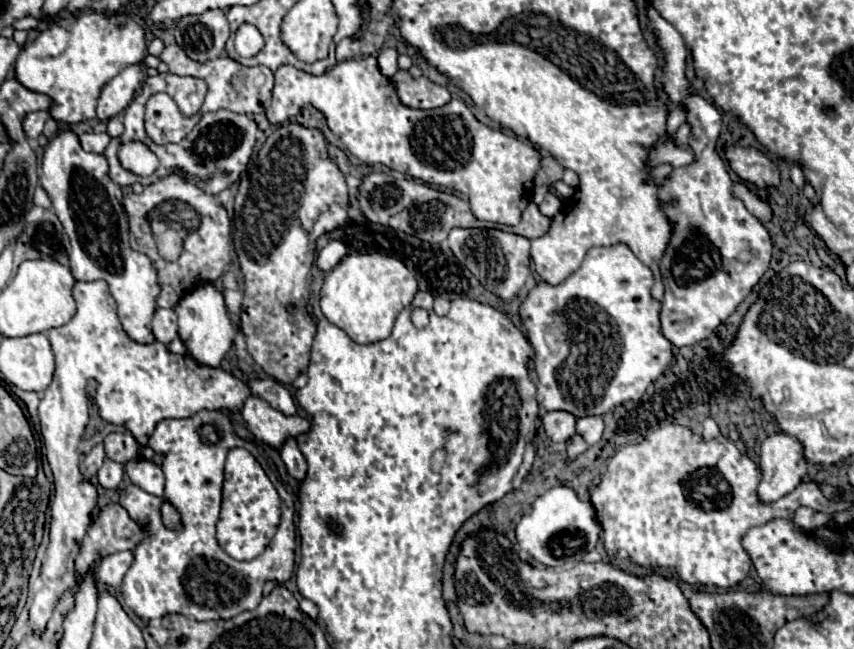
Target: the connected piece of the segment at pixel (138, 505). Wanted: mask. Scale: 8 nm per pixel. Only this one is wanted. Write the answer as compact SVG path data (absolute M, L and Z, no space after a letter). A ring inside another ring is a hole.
M200 410L196 416L186 420L162 420L156 424L152 438L148 442L154 452L164 456L162 472L166 476L164 498L172 502L182 514L184 532L164 532L164 524L156 504L162 504L160 498L146 494L136 486L128 486L120 494L120 506L124 506L134 522L146 532L134 550L134 564L124 576L122 596L128 608L142 620L162 618L164 614L184 614L196 620L220 620L234 618L244 610L254 610L262 600L264 582L272 580L286 584L294 574L296 558L296 526L294 526L294 496L284 488L282 480L270 470L266 458L258 452L254 456L266 470L268 478L276 486L282 500L282 522L276 536L260 554L250 562L238 562L230 558L218 544L216 522L222 504L222 486L224 482L224 462L232 448L252 448L242 440L230 416L222 410ZM200 424L216 424L222 430L222 440L218 444L206 446L198 436Z

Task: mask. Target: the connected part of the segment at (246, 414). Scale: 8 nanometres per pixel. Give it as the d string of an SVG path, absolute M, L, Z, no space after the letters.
M254 394L246 398L242 408L242 418L256 438L260 438L262 442L274 448L280 448L286 442L286 438L306 434L312 428L312 424L306 418L284 416L262 398L256 398Z

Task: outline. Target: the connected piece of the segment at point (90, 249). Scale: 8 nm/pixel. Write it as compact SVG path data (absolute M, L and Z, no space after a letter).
M62 130L44 150L40 184L50 196L54 214L70 238L70 268L76 280L106 280L118 304L118 318L126 334L136 342L154 342L150 323L160 294L158 270L146 254L132 250L128 244L128 216L120 202L122 190L110 180L106 158L84 152L74 132Z

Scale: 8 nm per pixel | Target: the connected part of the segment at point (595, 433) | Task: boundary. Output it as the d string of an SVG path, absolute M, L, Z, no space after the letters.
M584 416L576 424L576 432L582 434L588 444L596 444L602 438L602 428L604 428L602 416L600 418L596 418L596 416Z

